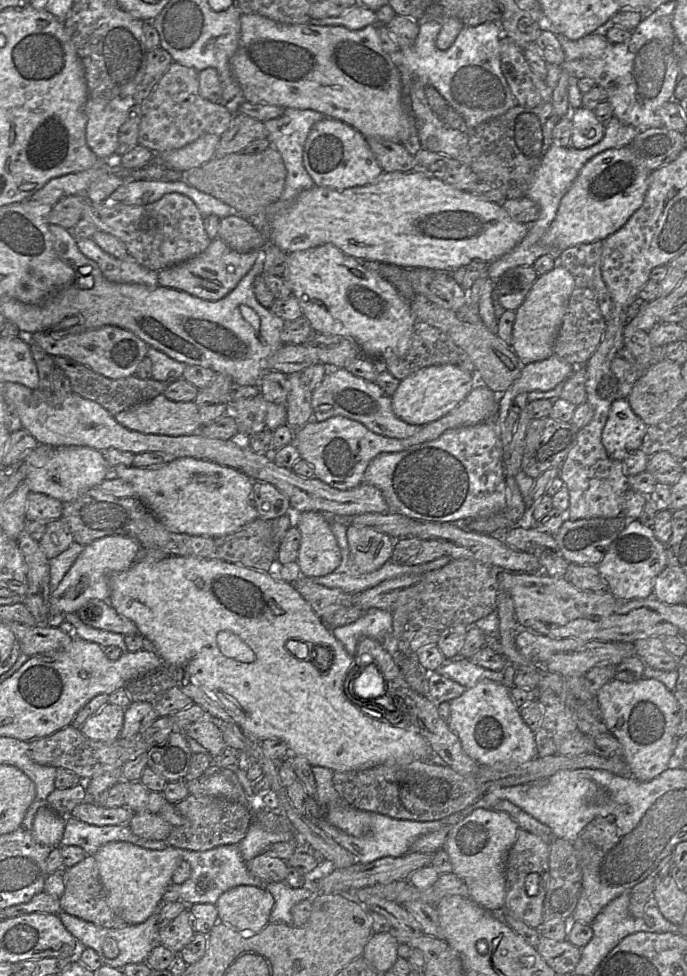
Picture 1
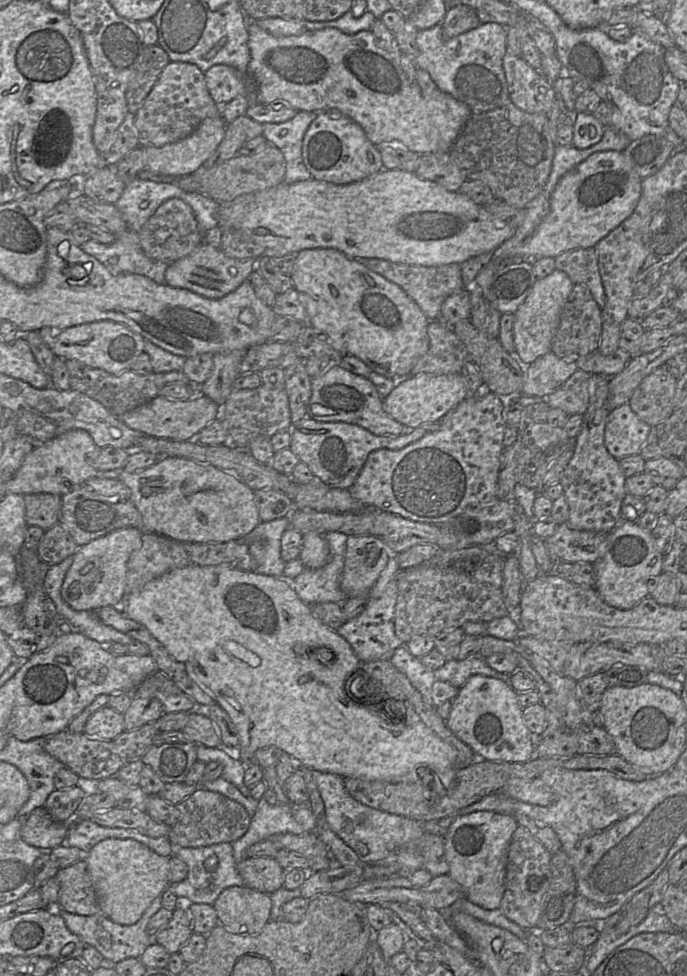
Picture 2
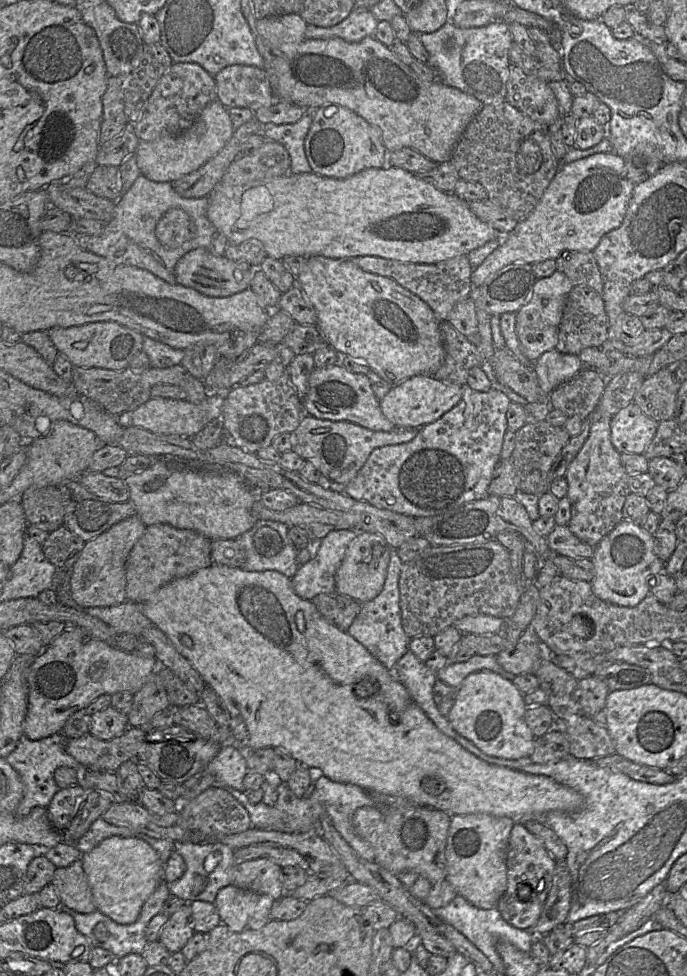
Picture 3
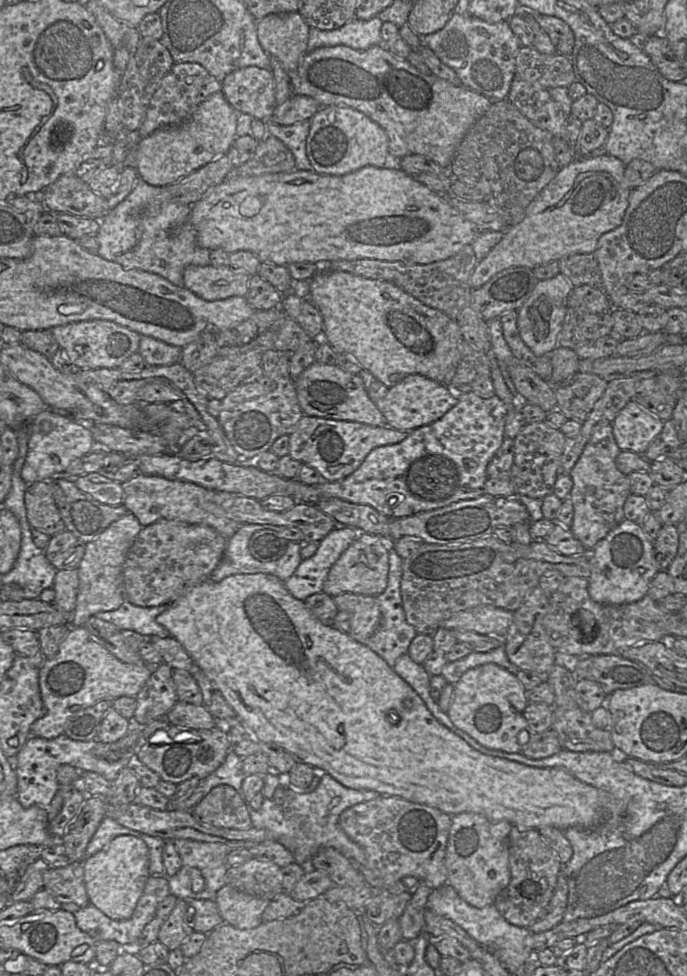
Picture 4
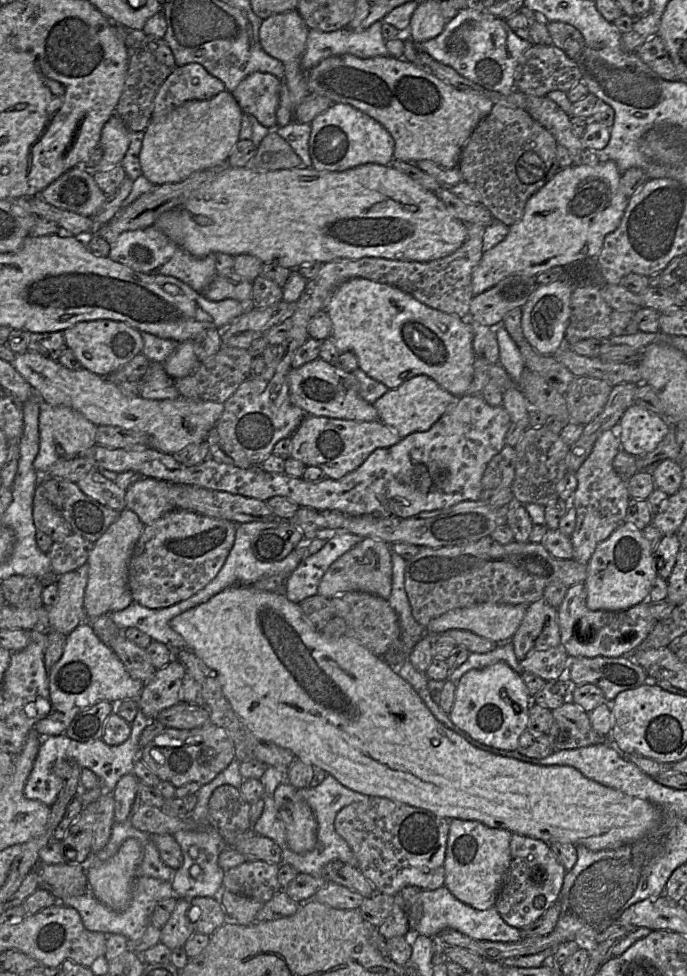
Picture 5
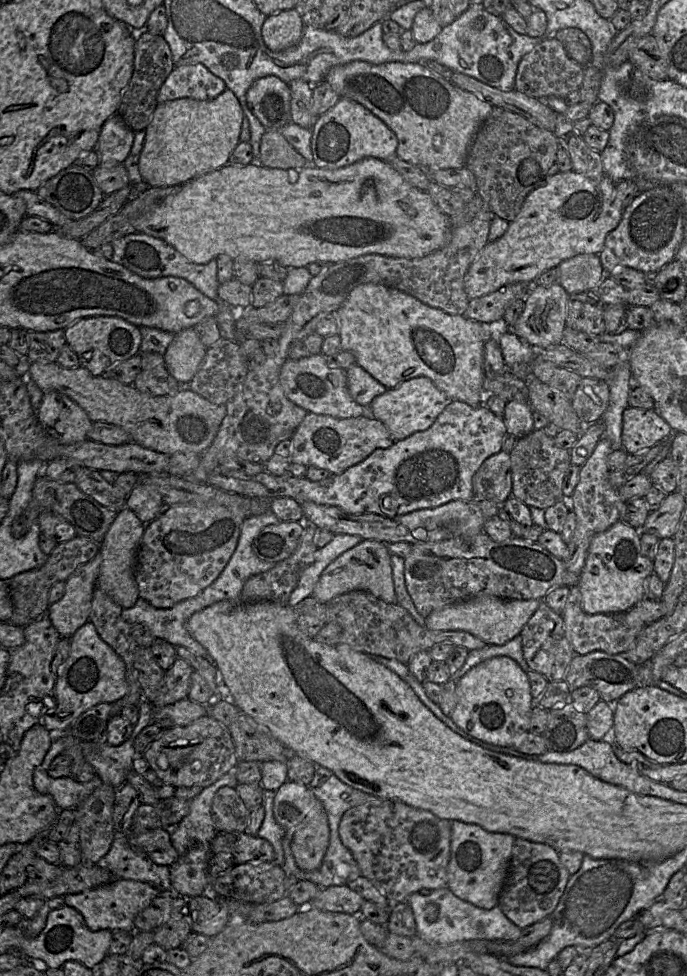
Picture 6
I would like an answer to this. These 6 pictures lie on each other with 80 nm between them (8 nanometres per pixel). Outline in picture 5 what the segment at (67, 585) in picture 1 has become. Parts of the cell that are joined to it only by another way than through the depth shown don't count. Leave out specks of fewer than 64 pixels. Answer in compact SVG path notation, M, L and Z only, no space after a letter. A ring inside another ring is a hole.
M125 508L106 532L94 542L87 560L89 571L84 595L86 620L83 623L90 623L103 614L124 610L133 602L128 585L129 563L144 527L138 515Z

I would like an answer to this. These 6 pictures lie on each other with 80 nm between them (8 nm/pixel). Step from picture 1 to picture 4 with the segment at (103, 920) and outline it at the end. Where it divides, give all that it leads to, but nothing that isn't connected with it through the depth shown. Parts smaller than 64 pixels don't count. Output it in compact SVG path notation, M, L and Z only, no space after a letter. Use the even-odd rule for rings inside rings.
M72 862L62 868L50 868L44 873L44 889L59 903L74 903L79 907L86 907L90 904L82 862Z

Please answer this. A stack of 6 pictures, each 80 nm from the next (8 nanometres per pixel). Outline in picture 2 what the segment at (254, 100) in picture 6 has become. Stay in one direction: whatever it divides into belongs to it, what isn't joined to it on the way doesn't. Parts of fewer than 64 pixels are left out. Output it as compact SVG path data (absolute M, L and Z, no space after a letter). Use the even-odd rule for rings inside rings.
M214 65L204 76L209 94L221 107L240 95L246 95L245 75L228 65Z

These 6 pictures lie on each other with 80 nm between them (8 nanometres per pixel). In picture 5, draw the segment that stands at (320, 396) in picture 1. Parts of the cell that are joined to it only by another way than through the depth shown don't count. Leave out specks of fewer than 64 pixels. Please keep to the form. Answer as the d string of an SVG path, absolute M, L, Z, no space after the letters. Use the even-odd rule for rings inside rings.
M320 357L299 368L291 368L288 383L292 402L302 408L307 415L355 421L379 419L374 405L360 396L359 383L353 373L337 368Z

